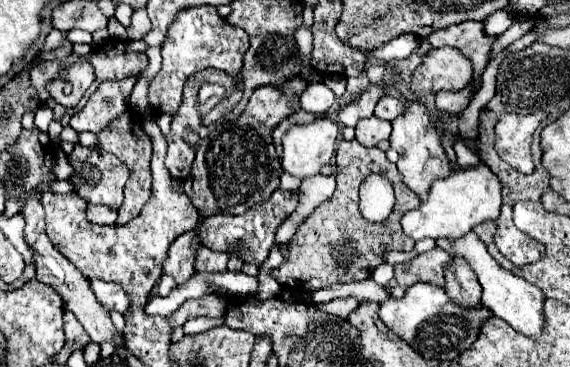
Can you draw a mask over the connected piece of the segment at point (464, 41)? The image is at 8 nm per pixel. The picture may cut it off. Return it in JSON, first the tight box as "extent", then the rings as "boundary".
{"extent":[429,20,497,94],"boundary":[[[473,20],[437,30],[429,36],[429,42],[433,44],[433,48],[457,46],[467,58],[471,58],[473,70],[475,70],[473,72],[473,94],[477,94],[477,90],[481,88],[481,74],[491,58],[491,48],[495,40],[497,36],[485,34],[483,22],[473,22]]]}

